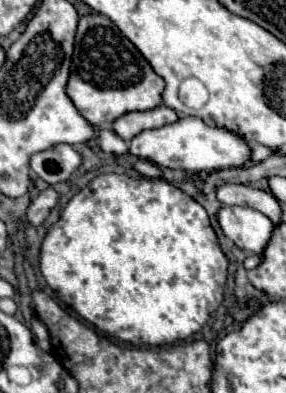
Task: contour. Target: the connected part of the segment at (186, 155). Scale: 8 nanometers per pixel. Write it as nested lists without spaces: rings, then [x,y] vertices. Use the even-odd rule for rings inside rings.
[[[180,118],[178,122],[168,126],[144,130],[128,142],[128,152],[138,158],[150,160],[162,168],[180,168],[198,174],[210,174],[214,170],[242,166],[250,160],[248,142],[244,142],[238,134],[228,132],[224,128],[206,126],[200,118]]]

